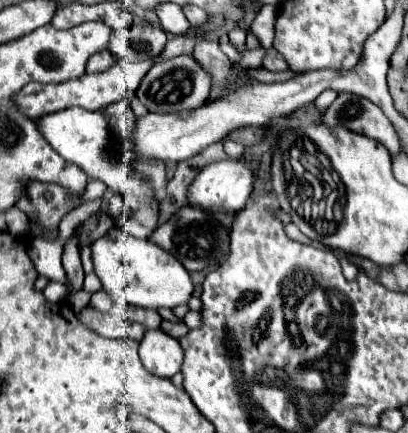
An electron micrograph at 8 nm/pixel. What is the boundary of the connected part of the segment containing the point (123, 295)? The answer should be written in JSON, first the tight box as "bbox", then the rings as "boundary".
{"bbox":[90,225,194,309],"boundary":[[[120,225],[112,227],[104,237],[96,239],[90,249],[94,273],[102,281],[102,289],[114,301],[124,301],[144,309],[174,309],[176,305],[184,305],[194,291],[190,273],[180,265],[180,261],[176,261],[176,257],[148,239],[132,237]]]}

